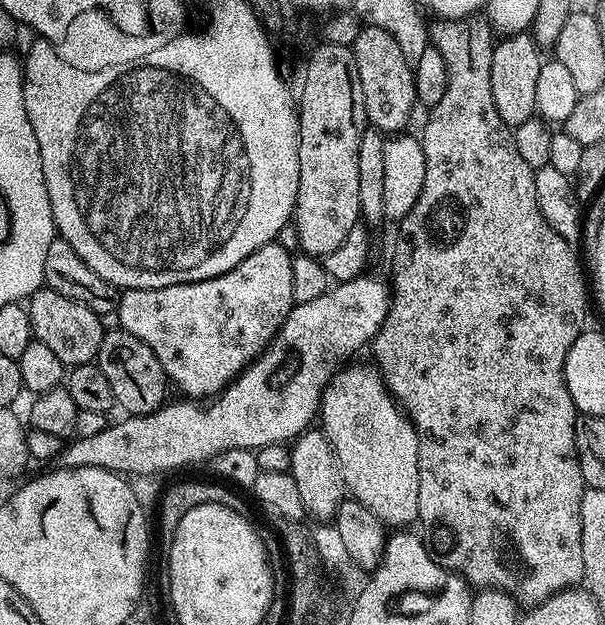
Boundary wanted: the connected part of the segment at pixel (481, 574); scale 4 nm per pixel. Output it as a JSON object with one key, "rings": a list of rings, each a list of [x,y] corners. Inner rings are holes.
{"rings":[[[483,16],[435,20],[432,23],[429,26],[429,42],[441,52],[441,56],[445,56],[447,87],[445,96],[441,96],[436,106],[430,107],[428,114],[431,115],[421,133],[425,152],[425,188],[421,188],[417,204],[413,204],[411,211],[398,223],[399,239],[395,242],[395,255],[391,258],[391,274],[395,277],[393,299],[385,324],[381,324],[373,339],[373,360],[388,390],[395,395],[396,402],[403,407],[419,433],[418,521],[423,522],[427,529],[429,542],[431,537],[435,561],[466,578],[472,587],[506,590],[518,603],[530,608],[557,592],[578,587],[584,581],[581,500],[585,487],[575,447],[577,411],[573,396],[569,396],[567,391],[563,369],[565,356],[569,348],[573,348],[573,340],[577,340],[588,325],[589,282],[583,279],[583,266],[575,255],[576,247],[566,242],[545,220],[537,204],[535,170],[521,160],[514,144],[512,127],[503,123],[497,104],[493,104],[491,65],[496,39],[491,38],[491,23]]]}

